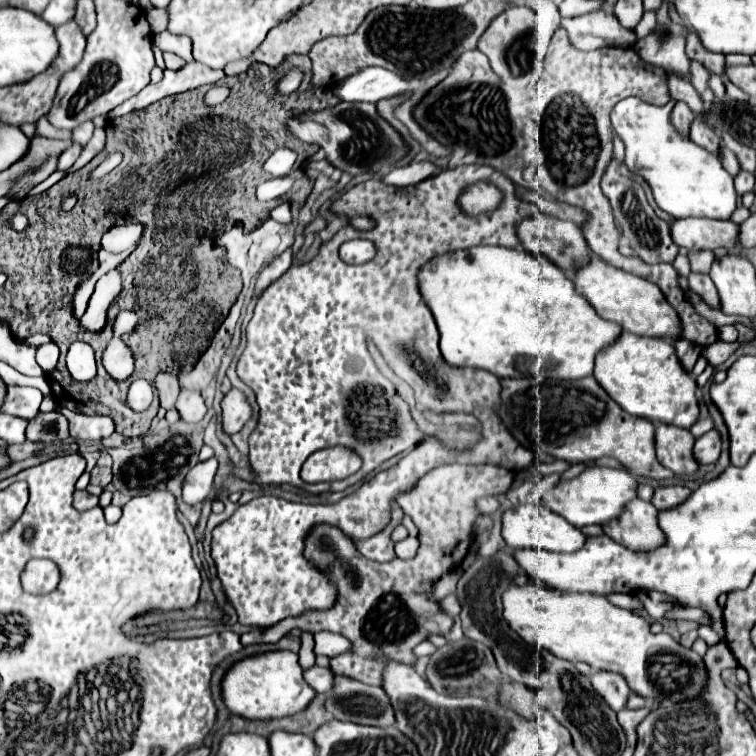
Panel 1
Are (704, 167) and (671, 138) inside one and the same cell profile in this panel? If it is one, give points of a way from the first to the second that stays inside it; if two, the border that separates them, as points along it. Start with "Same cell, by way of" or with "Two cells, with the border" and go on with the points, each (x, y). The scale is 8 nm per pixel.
Same cell, by way of (685, 154)

